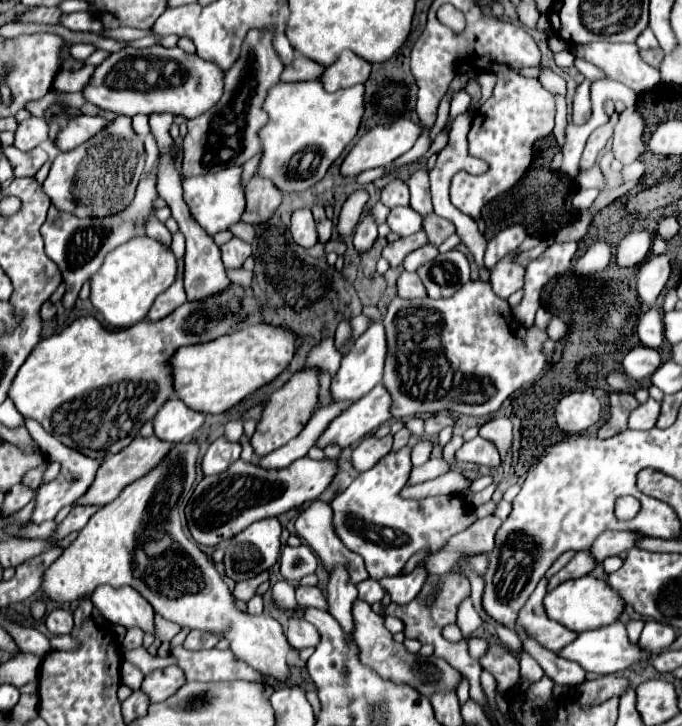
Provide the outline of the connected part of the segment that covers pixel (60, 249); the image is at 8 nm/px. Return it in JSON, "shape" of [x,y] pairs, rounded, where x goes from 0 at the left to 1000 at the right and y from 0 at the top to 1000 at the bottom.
{"shape":[[[224,233],[216,244],[210,244],[210,249],[201,258],[195,285],[189,285],[189,291],[183,291],[183,296],[169,296],[169,299],[160,299],[160,302],[113,302],[101,293],[84,291],[81,285],[72,288],[69,304],[60,313],[60,324],[63,324],[63,332],[66,332],[69,354],[78,357],[87,365],[87,371],[92,376],[92,387],[98,393],[98,404],[92,406],[92,423],[95,426],[110,420],[122,390],[130,387],[139,379],[139,373],[148,368],[148,362],[151,362],[151,357],[160,346],[180,337],[189,326],[210,321],[213,299],[221,293],[224,274],[230,271],[227,238],[230,236]]]}

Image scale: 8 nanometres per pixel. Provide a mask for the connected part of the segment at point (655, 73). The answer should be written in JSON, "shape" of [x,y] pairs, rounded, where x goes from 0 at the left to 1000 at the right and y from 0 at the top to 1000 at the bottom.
{"shape":[[[870,56],[842,62],[842,76],[878,92],[890,109],[908,112],[928,125],[952,125],[969,114],[966,95],[943,87],[937,73],[922,59]]]}

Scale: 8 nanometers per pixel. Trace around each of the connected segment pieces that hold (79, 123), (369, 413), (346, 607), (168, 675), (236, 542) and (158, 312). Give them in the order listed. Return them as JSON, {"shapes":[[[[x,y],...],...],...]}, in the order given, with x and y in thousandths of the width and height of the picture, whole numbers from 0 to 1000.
{"shapes":[[[[116,158],[116,161],[104,164],[87,180],[87,186],[81,191],[81,200],[89,208],[104,208],[104,205],[122,200],[125,194],[130,194],[133,189],[139,189],[157,172],[160,172],[160,164],[154,164],[148,158]]],[[[556,528],[547,533],[547,539],[541,539],[521,558],[488,577],[488,583],[477,591],[477,599],[471,599],[468,616],[477,616],[485,607],[497,610],[500,616],[521,613],[538,596],[544,599],[573,577],[573,558],[573,541],[562,528]]],[[[494,781],[482,792],[482,809],[479,809],[479,831],[482,844],[488,853],[503,864],[506,875],[521,875],[521,853],[518,853],[518,831],[523,828],[523,811],[512,800],[509,787],[503,781]]],[[[248,916],[242,921],[227,921],[218,930],[213,930],[207,952],[218,960],[218,968],[233,968],[251,960],[268,941],[271,933],[265,930],[265,921],[260,916]]],[[[394,712],[394,715],[374,718],[362,729],[356,729],[345,740],[339,740],[339,745],[333,748],[330,770],[327,770],[330,792],[342,800],[368,798],[386,787],[394,787],[409,773],[409,762],[412,762],[412,720],[409,720],[409,715]]],[[[262,382],[242,404],[236,404],[227,412],[227,417],[224,417],[221,428],[218,428],[218,439],[221,442],[233,442],[233,439],[245,437],[248,431],[254,431],[271,415],[274,415],[274,406],[271,406],[271,398],[268,398],[268,384]]]]}

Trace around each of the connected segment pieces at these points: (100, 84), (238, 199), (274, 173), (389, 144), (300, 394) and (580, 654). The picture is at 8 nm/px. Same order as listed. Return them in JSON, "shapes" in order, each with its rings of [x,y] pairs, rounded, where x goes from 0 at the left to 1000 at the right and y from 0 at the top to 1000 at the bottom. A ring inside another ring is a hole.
{"shapes":[[[[221,62],[216,67],[177,67],[157,79],[151,90],[142,90],[130,117],[125,120],[125,136],[151,153],[169,158],[221,158],[251,156],[271,164],[286,164],[318,145],[327,131],[330,101],[292,76],[265,70],[262,65]]],[[[333,230],[318,238],[268,247],[268,271],[280,288],[280,296],[306,324],[315,324],[318,318],[333,315],[339,307],[353,302],[359,291],[359,258],[353,252],[353,238],[353,230]]],[[[468,109],[438,114],[406,114],[406,120],[394,123],[394,136],[389,136],[389,153],[394,158],[394,167],[380,186],[386,197],[386,219],[380,225],[377,238],[383,244],[397,247],[418,266],[444,263],[477,244],[485,225],[503,211],[503,205],[523,186],[535,153],[535,120],[518,117],[494,128],[479,128]],[[447,205],[465,208],[471,222],[456,236],[456,241],[430,244],[421,227],[430,213]]],[[[582,164],[535,183],[512,208],[500,227],[506,244],[526,241],[535,233],[565,230],[597,211],[617,186],[617,172],[600,164]]],[[[447,506],[441,511],[433,511],[427,517],[427,522],[409,536],[403,539],[386,566],[383,583],[377,585],[377,594],[368,605],[368,613],[374,618],[374,627],[391,627],[400,618],[418,613],[424,605],[435,602],[441,596],[441,591],[450,585],[450,577],[459,572],[462,561],[465,561],[465,547],[468,547],[468,508],[465,506]]],[[[911,855],[896,858],[890,864],[881,864],[881,866],[872,866],[872,869],[852,872],[846,877],[846,883],[834,886],[834,891],[820,897],[820,902],[849,913],[858,924],[867,924],[867,927],[875,927],[875,930],[905,927],[905,924],[913,924],[913,921],[925,919],[934,910],[955,910],[955,905],[957,905],[946,894],[940,894],[937,886],[925,886],[919,880],[919,869],[916,869],[916,861]]]]}

